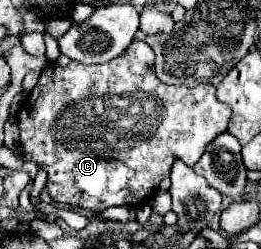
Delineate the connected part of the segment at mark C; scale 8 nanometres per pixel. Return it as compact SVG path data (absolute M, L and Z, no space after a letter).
M134 41L120 57L108 63L84 65L70 61L66 67L46 67L18 111L18 129L24 159L38 163L48 173L46 189L52 201L100 213L114 205L142 207L148 203L158 183L168 177L174 159L182 159L192 167L204 147L220 131L226 131L228 119L230 107L216 99L214 85L164 85L154 73L154 51L144 41Z

